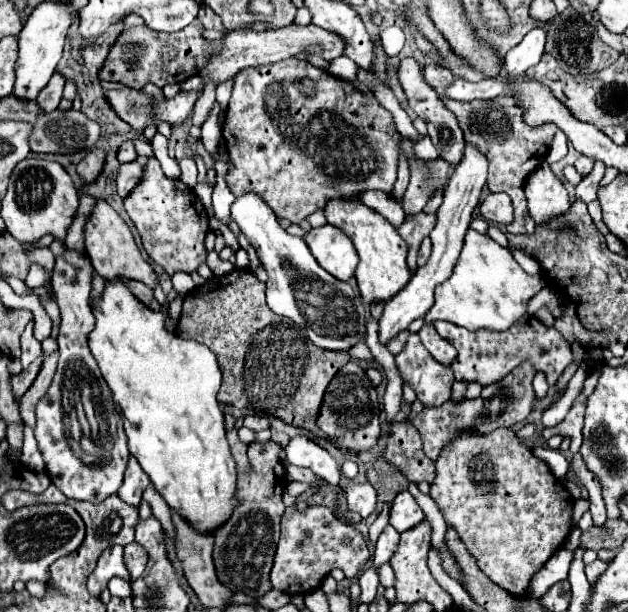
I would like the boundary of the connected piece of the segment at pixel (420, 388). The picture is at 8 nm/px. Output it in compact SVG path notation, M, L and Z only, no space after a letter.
M411 333L405 349L395 357L401 379L411 385L417 399L425 407L439 407L449 401L449 389L455 381L449 365L443 365L431 357L423 347L417 333Z

